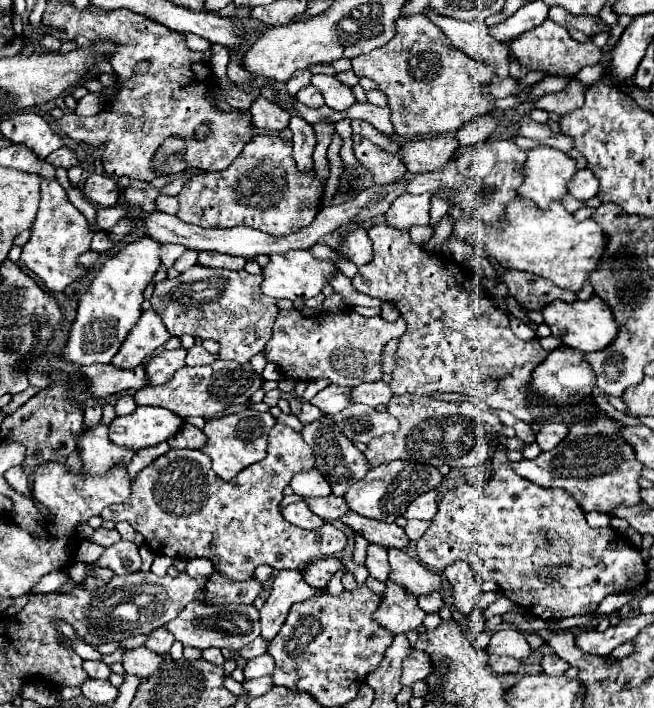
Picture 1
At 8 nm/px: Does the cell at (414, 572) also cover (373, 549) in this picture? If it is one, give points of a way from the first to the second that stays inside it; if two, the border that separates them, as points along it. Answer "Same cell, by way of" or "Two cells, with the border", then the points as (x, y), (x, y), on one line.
Two cells, with the border (387, 549), (387, 555), (390, 563), (390, 573), (388, 574), (389, 581)

